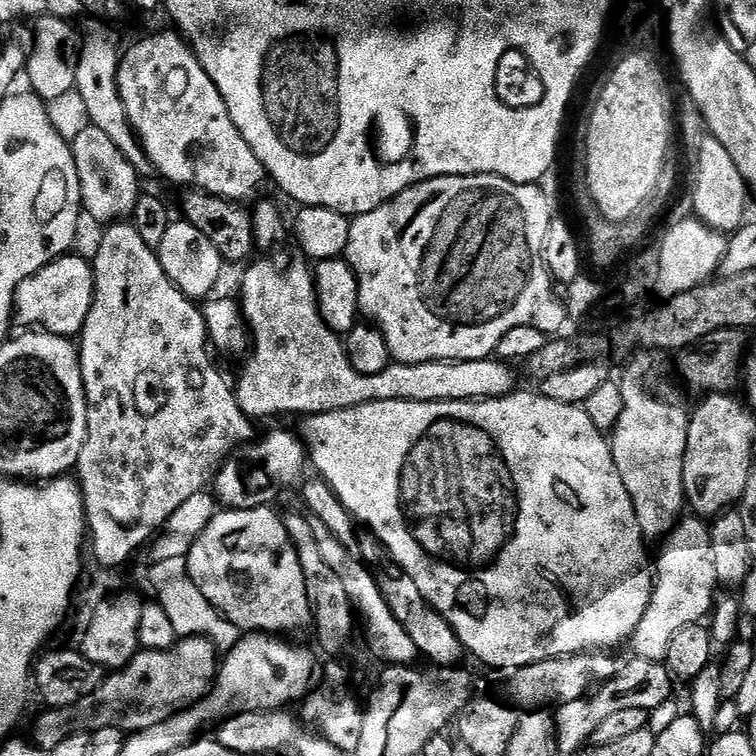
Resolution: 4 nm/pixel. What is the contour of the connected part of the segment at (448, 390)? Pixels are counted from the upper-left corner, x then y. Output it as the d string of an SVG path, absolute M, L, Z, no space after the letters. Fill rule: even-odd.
M281 250L273 251L265 260L253 259L247 265L248 269L244 272L244 281L240 284L240 296L238 295L238 303L240 311L244 313L247 331L250 333L250 344L252 340L252 353L248 356L248 361L244 364L244 369L240 372L240 377L234 380L234 391L238 406L249 416L249 418L257 418L256 416L284 416L287 412L300 412L301 417L316 416L319 412L337 412L338 410L346 410L354 406L362 406L370 402L386 402L387 400L401 400L402 402L446 402L447 400L484 400L494 396L506 396L509 392L517 387L516 372L511 363L505 362L499 358L489 358L487 360L430 360L428 362L418 362L417 364L398 364L390 363L384 370L374 374L360 374L358 370L354 370L354 366L348 358L348 351L344 349L344 341L334 330L330 330L330 326L326 326L326 322L320 313L320 307L316 301L316 277L314 268L311 263L303 255L287 256Z

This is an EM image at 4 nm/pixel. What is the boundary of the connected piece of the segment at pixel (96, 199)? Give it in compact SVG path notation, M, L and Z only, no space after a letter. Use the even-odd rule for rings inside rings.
M91 126L71 137L74 166L78 166L78 182L80 183L80 202L85 213L88 212L96 220L103 222L120 222L131 217L135 204L142 195L140 188L141 173L126 162L122 150L110 142L110 137L102 134L102 130Z

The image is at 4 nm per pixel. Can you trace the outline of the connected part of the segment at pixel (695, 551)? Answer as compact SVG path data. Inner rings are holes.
M688 514L677 520L660 546L660 557L654 560L650 606L646 606L646 614L642 614L630 645L635 655L663 662L675 632L682 630L682 626L701 623L713 611L718 585L712 561L712 534L701 517Z

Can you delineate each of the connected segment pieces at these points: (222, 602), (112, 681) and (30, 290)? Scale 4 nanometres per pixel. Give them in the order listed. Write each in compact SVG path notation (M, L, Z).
M267 508L220 510L187 554L188 579L245 633L288 634L312 620L298 554L281 513Z
M204 636L177 639L171 648L159 648L153 652L141 650L126 667L113 671L89 696L74 702L74 706L48 708L45 716L36 720L36 729L30 735L31 743L41 753L51 754L62 738L70 738L85 730L122 728L134 733L158 726L158 722L170 718L181 711L182 706L191 705L207 693L218 671L216 655L216 645Z
M65 254L52 260L42 270L26 278L16 287L15 315L24 326L39 326L55 336L79 337L92 309L94 281L92 266L87 259Z

